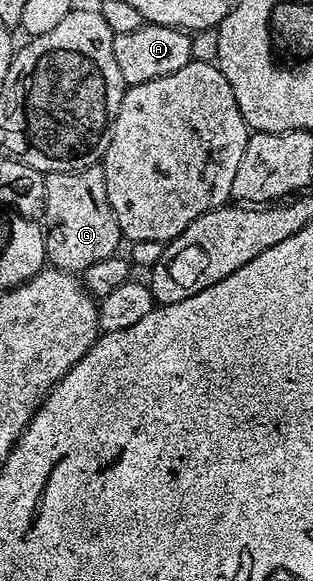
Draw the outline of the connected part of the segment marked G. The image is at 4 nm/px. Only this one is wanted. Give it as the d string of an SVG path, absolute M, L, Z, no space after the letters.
M100 164L89 165L79 171L46 173L45 215L45 260L52 268L74 275L84 274L91 263L107 259L123 245L121 228L109 206L105 171Z

